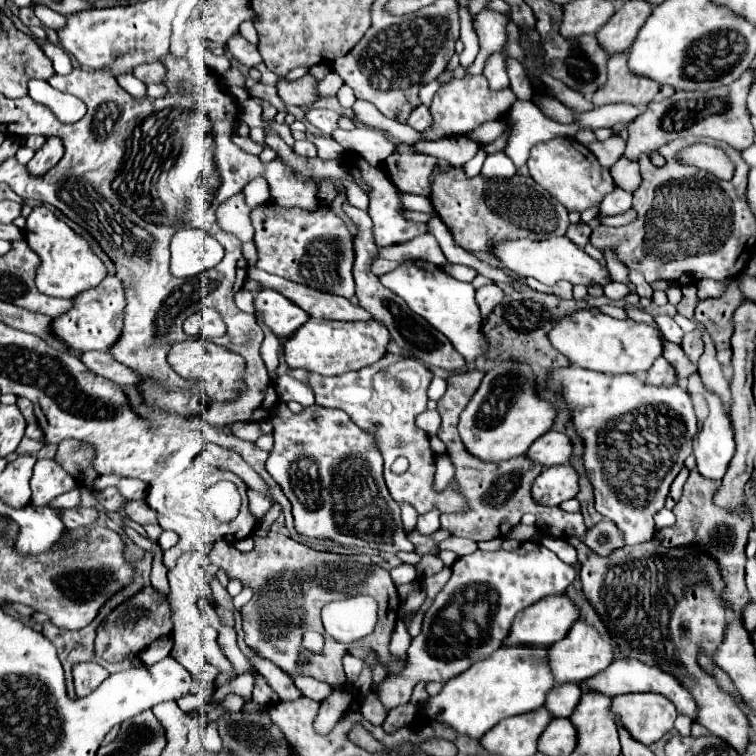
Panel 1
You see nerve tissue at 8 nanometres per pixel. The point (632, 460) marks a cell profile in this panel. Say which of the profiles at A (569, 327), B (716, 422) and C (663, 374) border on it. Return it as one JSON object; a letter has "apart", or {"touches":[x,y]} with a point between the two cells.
{"A":{"touches":[607,373]},"B":{"touches":[694,441]},"C":{"touches":[657,385]}}

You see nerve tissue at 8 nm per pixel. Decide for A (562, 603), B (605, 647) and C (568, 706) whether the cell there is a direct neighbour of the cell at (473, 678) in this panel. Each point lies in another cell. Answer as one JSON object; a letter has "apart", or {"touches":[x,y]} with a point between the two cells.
{"A":{"touches":[526,644]},"B":{"touches":[550,667]},"C":{"touches":[547,694]}}

